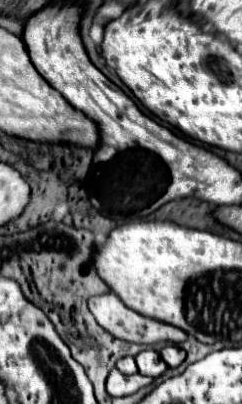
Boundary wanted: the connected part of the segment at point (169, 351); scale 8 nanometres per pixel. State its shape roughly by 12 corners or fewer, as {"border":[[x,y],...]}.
{"border":[[178,345],[160,351],[168,367],[178,367],[186,357]]}

